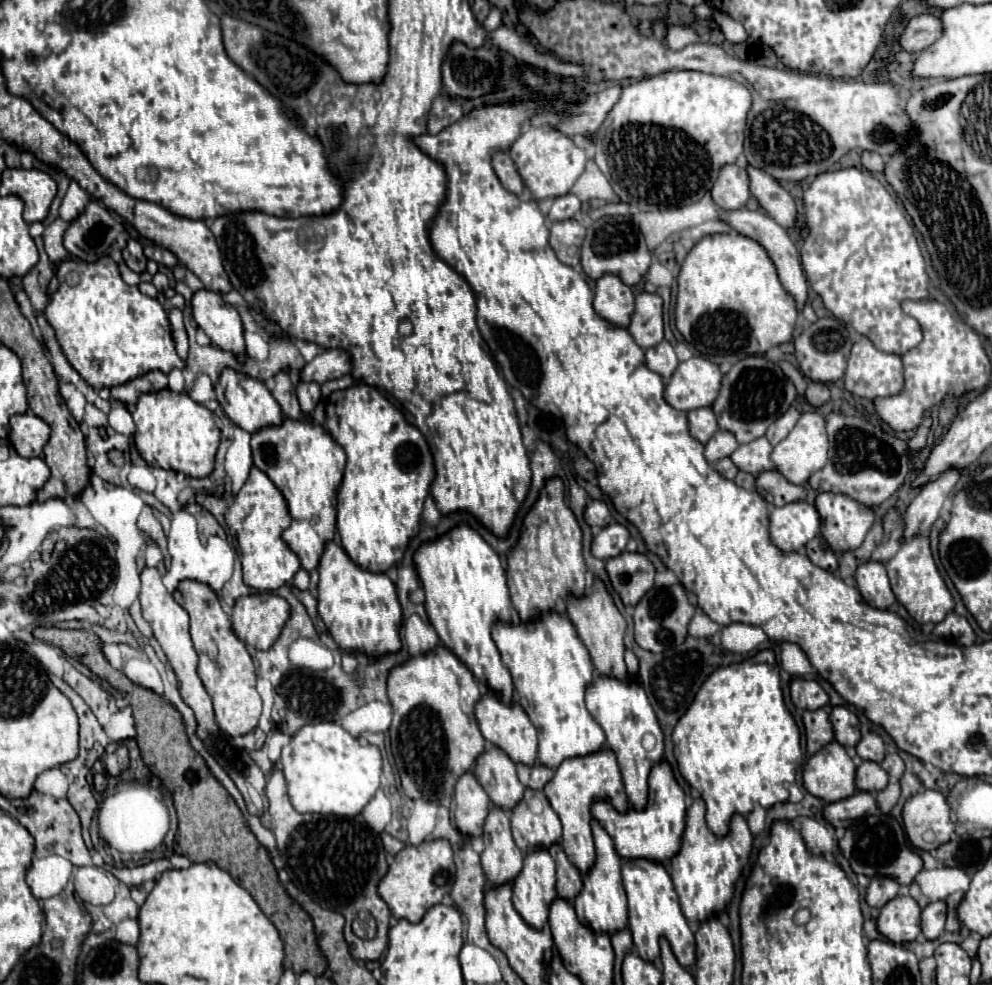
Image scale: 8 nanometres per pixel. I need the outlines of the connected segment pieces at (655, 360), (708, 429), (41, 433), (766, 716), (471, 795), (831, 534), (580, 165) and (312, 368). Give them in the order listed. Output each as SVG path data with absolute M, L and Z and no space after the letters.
M662 340L654 348L646 350L646 364L650 364L650 370L658 372L664 382L668 382L678 366L678 358L674 354L674 348L668 344L668 340Z
M712 408L690 410L688 426L690 426L690 436L694 436L694 440L698 440L702 444L706 444L710 440L710 436L718 430L718 422L716 422Z
M24 412L10 418L10 444L22 458L40 456L50 436L50 428L44 420L32 412Z
M768 662L732 664L718 668L698 690L692 706L678 720L674 732L674 756L682 778L702 796L706 802L706 822L716 836L726 836L734 814L748 816L756 804L772 808L778 802L788 802L788 786L796 780L796 768L802 762L800 732L786 710L778 666L772 668Z
M472 772L464 774L456 782L454 798L450 804L450 818L454 818L454 826L466 836L482 836L486 812L490 812L488 794Z
M820 492L816 508L822 520L820 532L836 554L858 548L874 524L874 512L846 494Z
M530 126L512 144L510 158L514 160L524 186L530 190L536 202L544 198L558 198L568 194L570 186L576 182L576 178L584 172L586 166L584 150L578 148L574 140L570 140L568 136L564 136L560 130L552 126L538 126L538 128Z
M324 350L322 354L318 354L312 362L308 362L300 374L298 380L300 382L316 382L316 384L324 384L328 380L336 380L342 378L344 374L350 372L350 356L340 350Z

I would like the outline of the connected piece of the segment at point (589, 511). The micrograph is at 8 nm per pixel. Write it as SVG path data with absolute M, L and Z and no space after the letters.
M590 500L586 510L584 510L584 520L588 526L598 526L604 528L610 524L610 510L604 500Z

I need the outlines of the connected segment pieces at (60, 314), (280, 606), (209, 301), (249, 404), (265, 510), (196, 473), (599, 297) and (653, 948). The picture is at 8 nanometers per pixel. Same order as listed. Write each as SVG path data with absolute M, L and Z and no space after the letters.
M110 256L100 258L96 264L82 260L64 260L56 276L60 280L60 288L50 296L44 314L56 332L56 340L66 360L94 390L120 386L150 370L162 370L164 374L168 374L174 368L186 368L186 362L176 354L172 328L168 322L168 312L171 308L183 310L185 307L185 300L180 294L167 298L164 302L144 296L136 286L124 284L118 264Z
M258 592L242 596L232 608L232 630L234 634L258 650L268 650L278 638L284 622L290 616L290 606L284 598Z
M200 290L192 298L192 314L198 324L212 340L214 346L226 348L226 352L234 352L238 360L246 356L244 330L236 308L226 304L220 294L210 290Z
M225 368L220 376L224 398L228 402L228 418L242 430L254 434L266 426L280 426L284 414L268 392L264 382Z
M252 468L250 478L246 480L246 484L242 486L242 490L228 508L225 521L230 534L238 538L246 586L256 590L278 590L280 586L288 584L300 570L296 554L282 542L282 532L290 526L284 496L262 470Z
M170 390L142 394L132 418L136 424L134 444L150 466L170 468L192 478L206 478L212 472L220 430L214 424L212 412L194 402L188 394L172 394Z
M606 274L596 280L594 310L604 320L610 320L610 324L618 324L618 328L628 328L630 316L634 314L634 294L626 284L620 282L618 276Z
M628 860L622 864L622 880L624 880L626 896L628 896L628 926L630 926L638 956L642 956L642 960L656 962L660 956L660 938L664 936L670 942L678 962L684 968L694 966L694 960L696 960L694 934L680 910L678 894L674 892L674 886L666 868L652 864L648 860Z

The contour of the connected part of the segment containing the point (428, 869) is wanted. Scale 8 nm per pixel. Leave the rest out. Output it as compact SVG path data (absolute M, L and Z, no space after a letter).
M448 840L422 842L418 846L406 846L394 856L388 874L378 884L378 894L388 904L396 920L408 920L418 924L422 916L452 890L454 886L454 858Z

